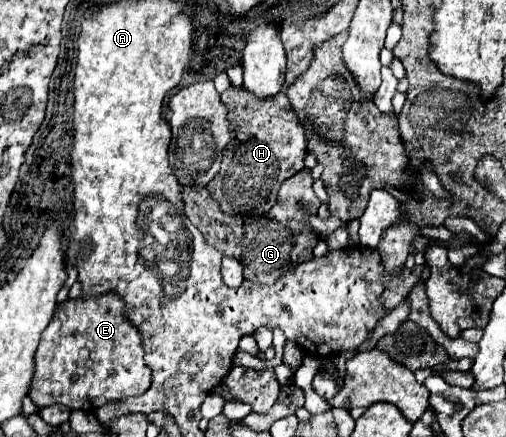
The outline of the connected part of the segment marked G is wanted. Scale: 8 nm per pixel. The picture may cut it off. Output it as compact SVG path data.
M302 169L294 177L282 183L278 199L276 199L276 209L278 217L272 213L258 217L258 219L234 219L228 213L220 211L220 205L212 199L210 191L206 185L190 185L184 187L184 213L192 221L192 225L204 235L208 245L214 245L216 249L222 251L224 257L234 257L244 265L244 277L254 281L254 283L274 283L282 275L286 275L292 267L296 267L300 261L312 259L312 249L316 247L318 241L306 233L306 225L302 225L302 213L298 213L298 201L306 201L314 213L320 207L320 201L312 189L312 171Z

